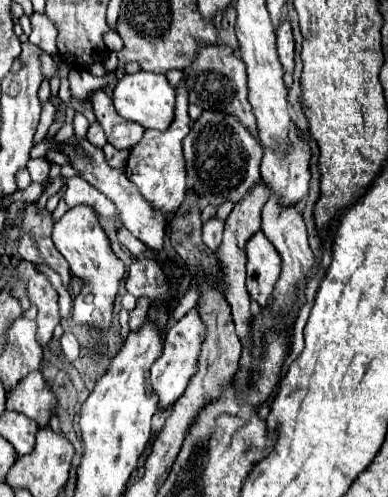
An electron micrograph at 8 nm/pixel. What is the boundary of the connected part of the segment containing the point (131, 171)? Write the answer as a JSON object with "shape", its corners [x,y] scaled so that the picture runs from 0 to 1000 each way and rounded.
{"shape":[[[464,165],[454,185],[454,237],[428,266],[381,262],[376,274],[335,302],[335,318],[325,330],[325,358],[351,370],[366,398],[397,419],[418,423],[428,435],[443,435],[464,423],[479,398],[479,338],[469,314],[469,278],[490,262],[490,233],[485,233],[485,193],[474,165]]]}

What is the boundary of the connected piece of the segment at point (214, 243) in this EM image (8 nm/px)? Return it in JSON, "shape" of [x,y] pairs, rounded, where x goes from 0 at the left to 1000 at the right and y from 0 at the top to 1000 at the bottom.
{"shape":[[[557,433],[523,451],[521,481],[546,505],[559,507],[572,487],[577,445]]]}

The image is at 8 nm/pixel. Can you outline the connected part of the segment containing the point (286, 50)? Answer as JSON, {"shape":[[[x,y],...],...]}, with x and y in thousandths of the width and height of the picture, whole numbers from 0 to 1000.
{"shape":[[[732,44],[711,60],[711,93],[716,93],[716,117],[727,125],[732,145],[758,141],[758,76],[753,76],[753,56],[742,44]]]}

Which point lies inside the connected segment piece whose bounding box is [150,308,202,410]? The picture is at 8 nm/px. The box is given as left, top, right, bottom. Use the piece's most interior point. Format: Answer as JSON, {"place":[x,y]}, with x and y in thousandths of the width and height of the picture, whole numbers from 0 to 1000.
{"place":[438,751]}

